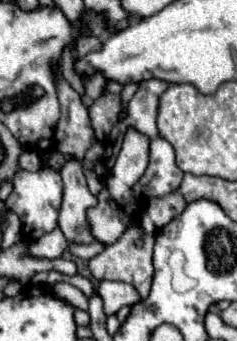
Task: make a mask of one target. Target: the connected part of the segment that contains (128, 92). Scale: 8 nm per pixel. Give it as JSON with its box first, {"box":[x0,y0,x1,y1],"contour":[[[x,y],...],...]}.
{"box":[120,84,138,120],"contour":[[[127,84],[124,86],[121,92],[121,105],[122,111],[120,115],[120,120],[122,120],[126,115],[127,105],[131,98],[134,96],[135,92],[137,91],[138,84]]]}

